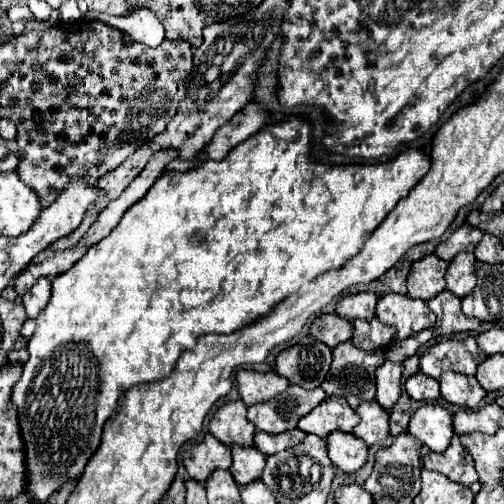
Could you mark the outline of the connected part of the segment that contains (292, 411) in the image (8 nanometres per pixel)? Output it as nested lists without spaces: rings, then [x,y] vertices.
[[[290,386],[288,392],[276,396],[276,400],[268,400],[268,404],[256,404],[248,408],[248,420],[264,432],[280,434],[286,430],[294,430],[298,420],[312,412],[326,398],[324,390],[312,388],[304,390],[300,386]]]

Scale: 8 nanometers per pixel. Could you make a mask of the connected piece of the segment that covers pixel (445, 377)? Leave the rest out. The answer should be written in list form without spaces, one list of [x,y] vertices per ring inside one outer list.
[[[444,372],[440,378],[442,398],[450,404],[458,404],[464,408],[476,410],[486,396],[486,390],[478,384],[476,376],[466,376],[458,372]]]

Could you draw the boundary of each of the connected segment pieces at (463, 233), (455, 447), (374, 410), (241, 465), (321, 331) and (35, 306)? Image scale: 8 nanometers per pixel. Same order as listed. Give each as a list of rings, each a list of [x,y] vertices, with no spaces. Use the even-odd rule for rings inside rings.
[[[462,224],[446,242],[440,242],[436,246],[436,256],[450,262],[460,252],[474,252],[482,236],[484,234],[478,228],[472,228],[470,224]]]
[[[458,436],[452,438],[448,450],[442,454],[432,452],[430,448],[422,448],[422,462],[426,470],[436,470],[448,476],[452,482],[458,482],[464,486],[470,486],[472,482],[476,482],[476,470],[472,464],[472,456],[460,444]]]
[[[376,400],[364,402],[356,408],[356,412],[360,414],[360,422],[354,428],[354,434],[360,436],[368,446],[384,440],[388,436],[390,430],[390,412],[384,408],[380,408],[380,404]]]
[[[232,448],[232,468],[230,474],[234,476],[238,486],[250,484],[260,478],[266,464],[266,456],[258,448]]]
[[[322,314],[312,322],[310,334],[328,348],[334,348],[352,338],[352,324],[338,314]]]
[[[40,278],[24,296],[22,296],[22,304],[26,308],[26,318],[36,318],[38,312],[44,308],[44,304],[48,304],[48,296],[50,296],[50,280],[48,278]]]

